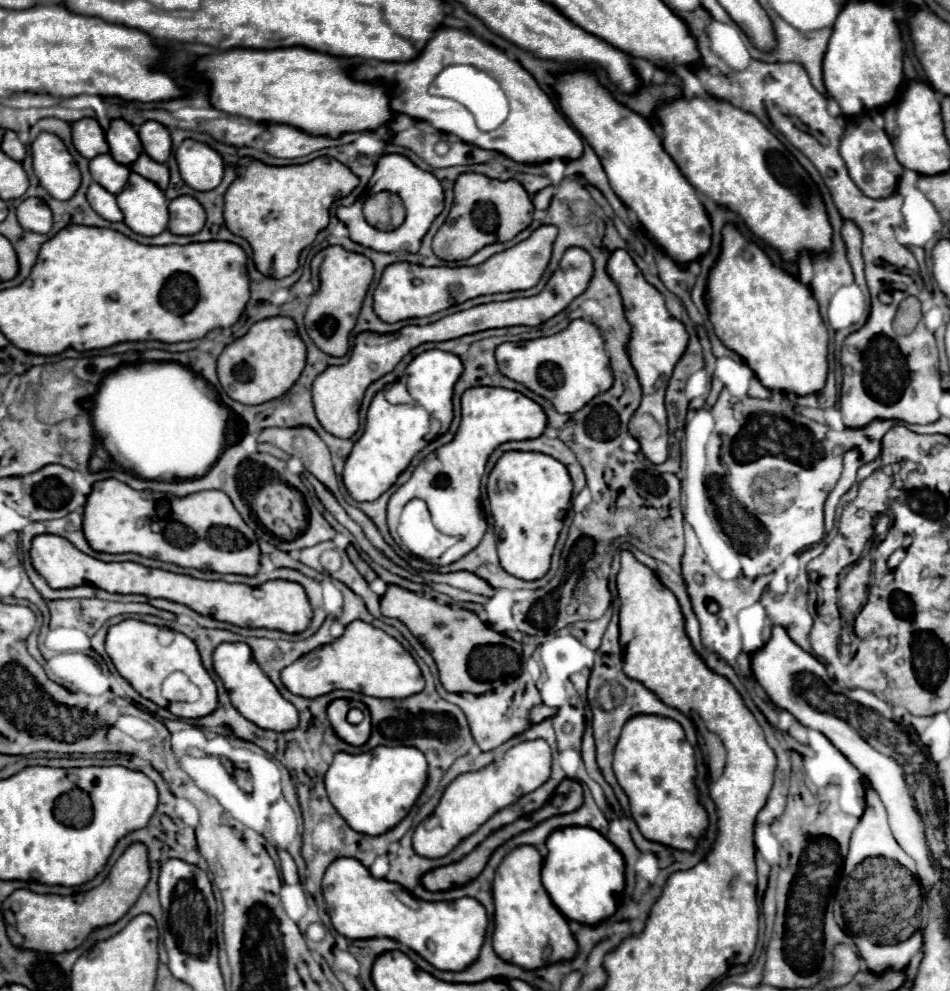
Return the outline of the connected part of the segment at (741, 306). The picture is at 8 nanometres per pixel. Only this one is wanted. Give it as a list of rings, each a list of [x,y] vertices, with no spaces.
[[[724,226],[722,236],[722,252],[708,276],[706,292],[706,306],[716,336],[726,348],[734,350],[746,360],[768,390],[780,390],[784,394],[792,392],[796,396],[818,394],[828,376],[828,330],[822,322],[812,292],[800,280],[776,268],[764,250],[754,242],[748,242],[734,226]]]

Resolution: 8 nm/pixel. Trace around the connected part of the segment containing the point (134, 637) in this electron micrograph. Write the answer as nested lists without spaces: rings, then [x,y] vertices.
[[[128,618],[128,620],[122,620],[120,624],[114,624],[108,630],[106,652],[112,658],[116,670],[132,684],[132,688],[140,696],[156,702],[158,706],[160,706],[160,686],[162,686],[166,674],[184,672],[200,688],[200,698],[194,704],[168,704],[170,712],[176,714],[178,718],[202,718],[202,716],[208,716],[210,712],[214,712],[214,708],[218,704],[216,684],[210,678],[210,674],[206,672],[206,668],[202,666],[196,644],[188,636],[184,636],[182,632],[176,632],[176,630],[170,630],[170,644],[166,644],[160,634],[162,634],[160,626]]]

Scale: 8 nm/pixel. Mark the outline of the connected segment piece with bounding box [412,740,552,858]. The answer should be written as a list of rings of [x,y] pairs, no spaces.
[[[528,740],[512,746],[502,758],[490,762],[478,772],[456,776],[444,790],[432,816],[422,820],[412,836],[412,846],[420,856],[440,858],[452,852],[464,838],[474,834],[492,814],[514,804],[526,792],[540,788],[550,776],[552,750],[546,740]]]

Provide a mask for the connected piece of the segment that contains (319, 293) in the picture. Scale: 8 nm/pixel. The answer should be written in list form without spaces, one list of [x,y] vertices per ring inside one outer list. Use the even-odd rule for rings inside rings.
[[[328,246],[320,250],[314,256],[310,268],[312,268],[312,284],[316,292],[312,294],[306,310],[306,318],[304,318],[306,332],[322,352],[330,356],[344,356],[348,352],[348,338],[350,332],[354,330],[362,300],[372,282],[374,268],[364,254],[348,252],[342,246]]]

